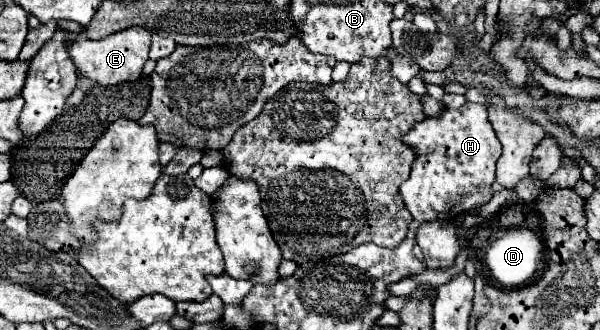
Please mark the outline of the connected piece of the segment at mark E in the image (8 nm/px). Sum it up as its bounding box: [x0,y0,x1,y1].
[70,27,152,85]

